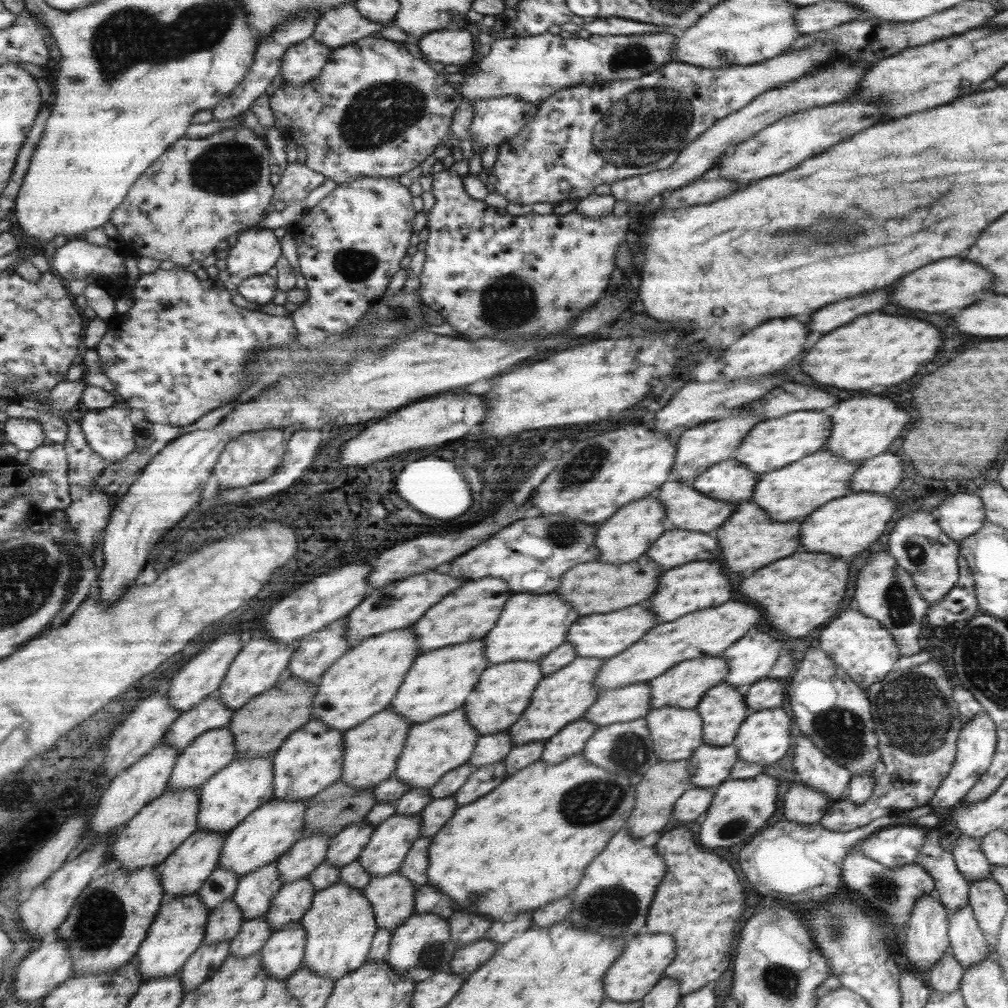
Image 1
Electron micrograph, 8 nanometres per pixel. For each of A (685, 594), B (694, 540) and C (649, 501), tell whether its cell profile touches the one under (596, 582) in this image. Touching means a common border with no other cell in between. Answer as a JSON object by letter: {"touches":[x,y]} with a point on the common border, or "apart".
{"A":{"touches":[656,586]},"B":{"touches":[653,561]},"C":{"touches":[619,563]}}

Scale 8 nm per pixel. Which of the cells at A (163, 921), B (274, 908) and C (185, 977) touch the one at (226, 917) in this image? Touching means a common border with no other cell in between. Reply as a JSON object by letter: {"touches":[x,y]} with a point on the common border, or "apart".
{"A":{"touches":[203,927]},"B":"apart","C":{"touches":[215,942]}}

